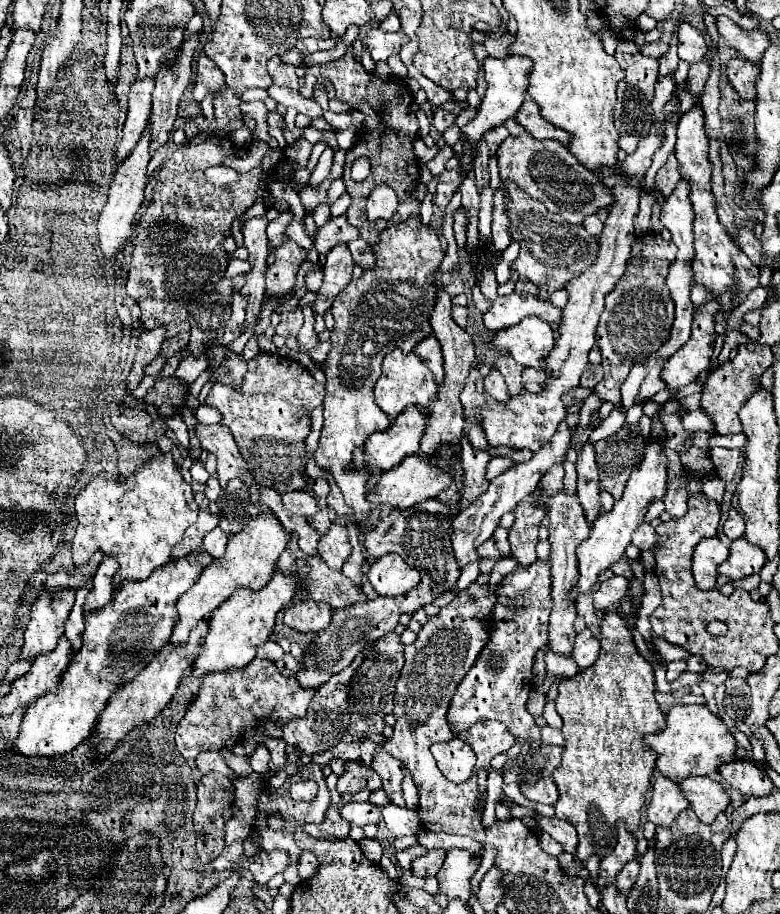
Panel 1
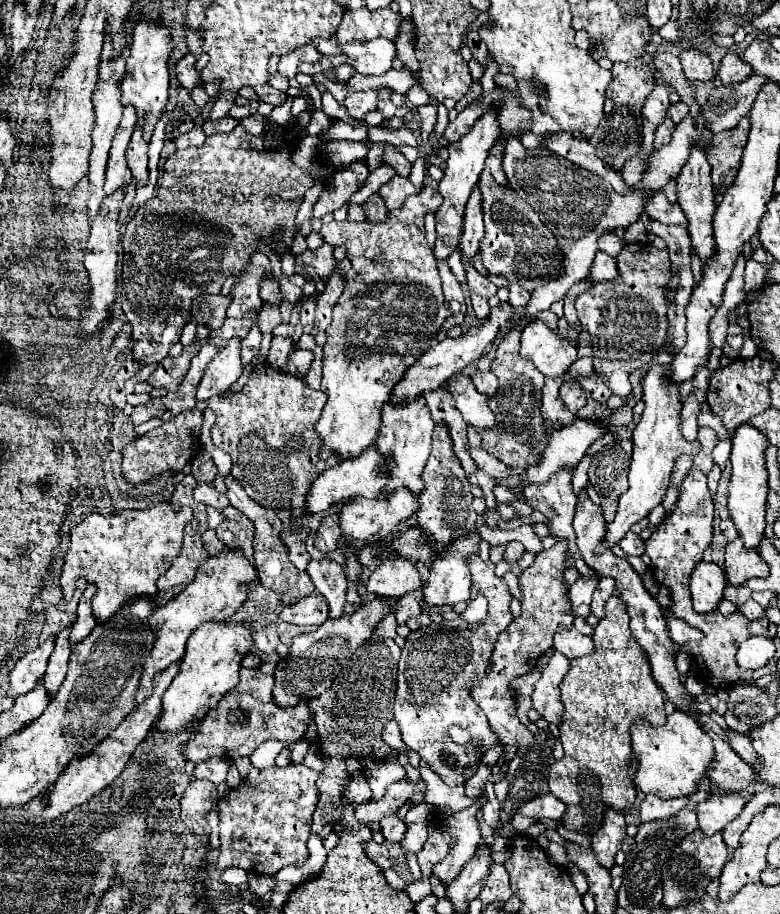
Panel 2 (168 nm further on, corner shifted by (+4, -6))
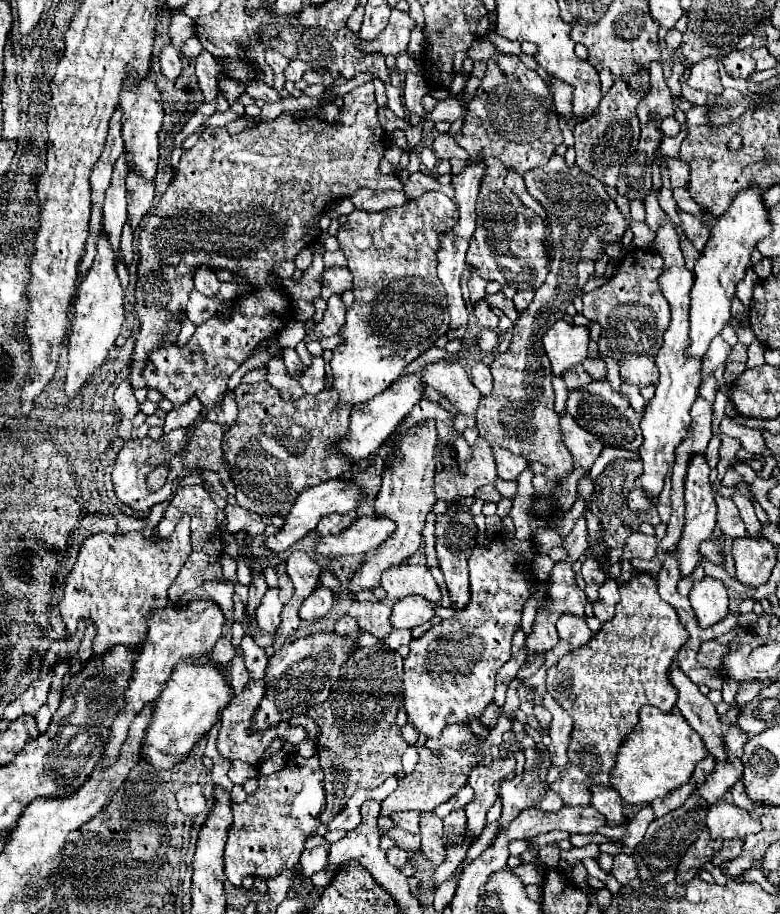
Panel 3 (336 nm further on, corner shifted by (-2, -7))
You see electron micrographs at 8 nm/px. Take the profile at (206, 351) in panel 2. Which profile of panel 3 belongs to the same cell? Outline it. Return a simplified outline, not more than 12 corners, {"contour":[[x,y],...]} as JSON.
{"contour":[[189,399],[165,417],[165,433],[189,427],[201,415],[201,401]]}

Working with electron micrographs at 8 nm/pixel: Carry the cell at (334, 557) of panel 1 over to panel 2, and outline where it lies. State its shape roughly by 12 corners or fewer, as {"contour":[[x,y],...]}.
{"contour":[[337,514],[321,520],[315,546],[327,552],[341,540]]}

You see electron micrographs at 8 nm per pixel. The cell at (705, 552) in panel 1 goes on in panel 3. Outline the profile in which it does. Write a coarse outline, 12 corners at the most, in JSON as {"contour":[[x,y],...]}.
{"contour":[[705,577],[689,593],[701,627],[729,611],[723,581]]}

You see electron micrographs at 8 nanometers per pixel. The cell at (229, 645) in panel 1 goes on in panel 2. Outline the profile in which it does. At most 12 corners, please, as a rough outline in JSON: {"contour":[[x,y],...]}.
{"contour":[[201,624],[155,730],[177,734],[239,682],[251,628]]}

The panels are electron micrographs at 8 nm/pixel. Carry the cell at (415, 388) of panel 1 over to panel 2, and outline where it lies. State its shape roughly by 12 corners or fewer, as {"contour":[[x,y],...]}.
{"contour":[[425,398],[381,410],[373,446],[393,460],[383,496],[425,488],[435,422]]}

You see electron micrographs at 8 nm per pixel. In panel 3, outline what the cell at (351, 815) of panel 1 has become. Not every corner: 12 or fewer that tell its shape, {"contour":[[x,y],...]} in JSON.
{"contour":[[479,749],[431,751],[385,801],[381,815],[433,811],[467,783]]}

